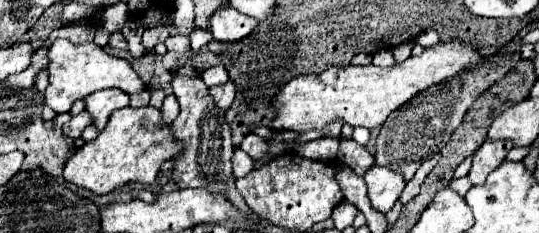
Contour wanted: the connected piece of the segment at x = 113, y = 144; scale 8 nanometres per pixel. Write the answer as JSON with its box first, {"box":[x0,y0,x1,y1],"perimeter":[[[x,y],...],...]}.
{"box":[62,106,180,196],"perimeter":[[[128,106],[116,110],[110,116],[108,126],[94,142],[88,142],[80,150],[76,150],[76,154],[64,166],[62,176],[66,182],[104,196],[130,182],[152,184],[158,176],[160,164],[164,160],[172,160],[176,154],[180,154],[180,144],[172,138],[172,130],[162,124],[160,110],[152,106]]]}

